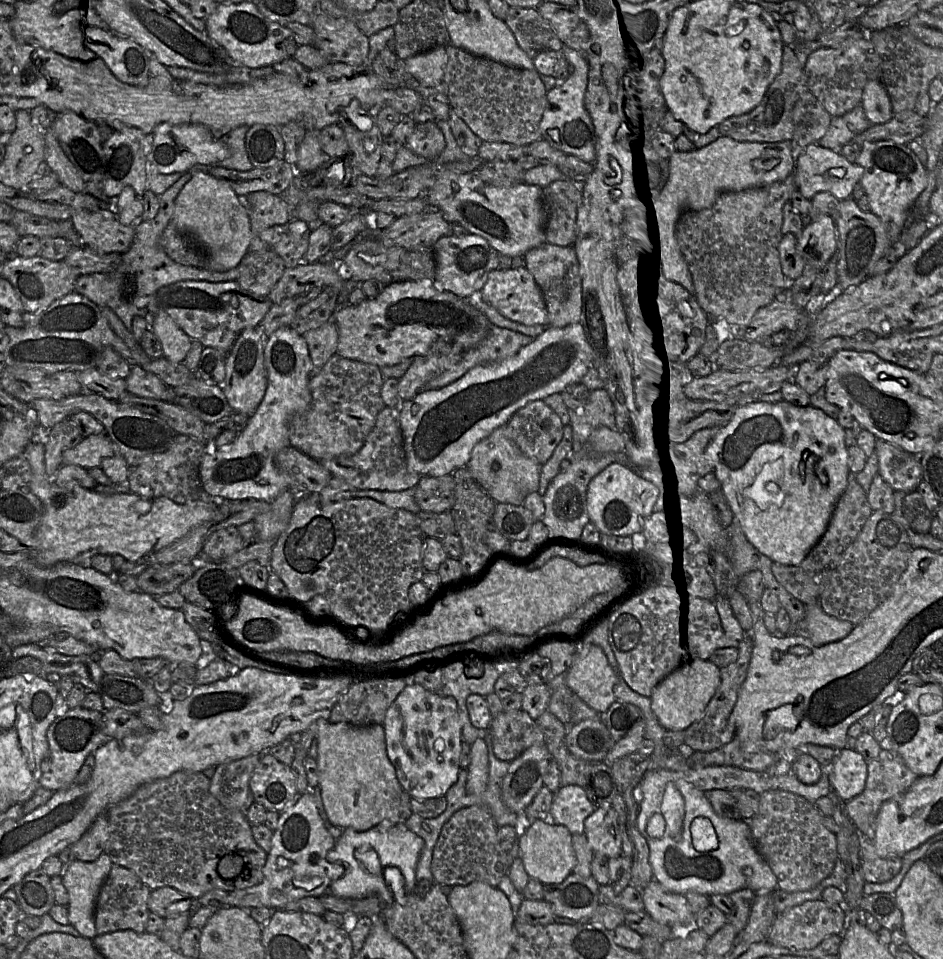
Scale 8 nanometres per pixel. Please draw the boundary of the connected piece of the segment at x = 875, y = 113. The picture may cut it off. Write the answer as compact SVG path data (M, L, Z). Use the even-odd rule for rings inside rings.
M871 79L866 83L861 105L873 125L886 123L894 115L890 98L880 79Z

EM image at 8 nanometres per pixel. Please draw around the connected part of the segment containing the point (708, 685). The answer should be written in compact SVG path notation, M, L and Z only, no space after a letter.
M709 660L687 661L668 674L649 696L651 710L665 731L685 731L699 721L720 684L720 668Z

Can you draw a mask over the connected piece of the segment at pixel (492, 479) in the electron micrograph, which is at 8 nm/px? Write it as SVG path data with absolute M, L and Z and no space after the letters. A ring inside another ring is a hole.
M505 427L495 429L479 441L471 452L467 467L478 485L496 502L523 505L526 496L538 492L541 464L525 456L505 435Z

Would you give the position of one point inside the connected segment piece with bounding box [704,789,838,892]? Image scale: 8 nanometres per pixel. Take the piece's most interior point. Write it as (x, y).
(788, 832)

